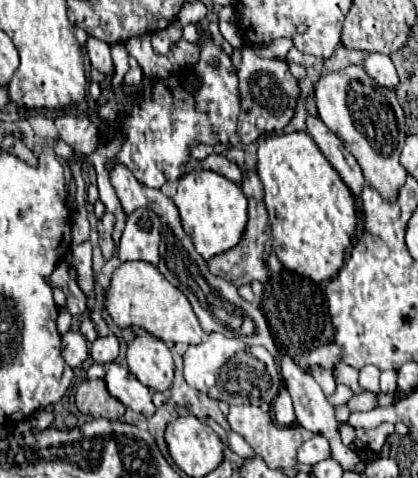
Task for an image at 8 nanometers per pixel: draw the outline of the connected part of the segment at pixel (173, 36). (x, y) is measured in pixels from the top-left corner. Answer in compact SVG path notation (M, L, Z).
M172 25L172 27L168 27L168 29L152 35L152 49L154 49L156 53L166 55L166 53L170 51L170 45L176 43L180 37L182 37L182 29L176 27L176 25Z

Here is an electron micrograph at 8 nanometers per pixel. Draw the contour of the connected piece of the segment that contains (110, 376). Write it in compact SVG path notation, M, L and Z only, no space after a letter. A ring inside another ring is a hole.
M110 363L106 373L106 385L110 395L114 395L116 399L120 399L128 409L142 413L144 417L152 417L156 407L152 403L152 395L150 389L146 385L142 385L130 371L126 371L124 367Z

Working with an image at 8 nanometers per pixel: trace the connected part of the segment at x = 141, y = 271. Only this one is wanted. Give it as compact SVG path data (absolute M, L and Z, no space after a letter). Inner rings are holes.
M126 261L114 269L110 285L104 293L104 307L118 327L140 327L146 333L172 343L196 345L204 339L204 331L190 307L190 301L162 273L146 261Z

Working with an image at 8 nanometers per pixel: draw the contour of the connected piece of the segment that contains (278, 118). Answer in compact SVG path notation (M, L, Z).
M246 45L242 47L238 81L240 81L240 97L242 97L240 101L242 111L238 117L238 135L242 143L250 145L264 133L280 133L294 117L296 103L300 97L298 79L290 73L288 63L280 59L262 59L254 53L250 45Z

